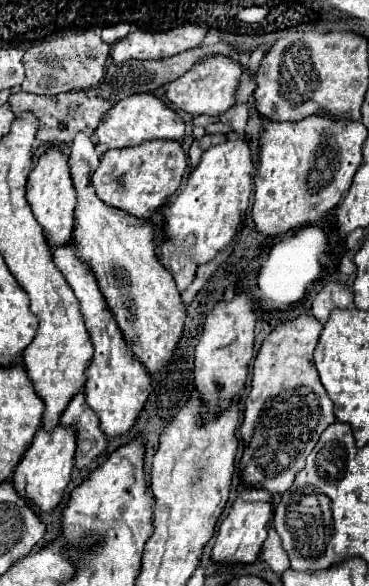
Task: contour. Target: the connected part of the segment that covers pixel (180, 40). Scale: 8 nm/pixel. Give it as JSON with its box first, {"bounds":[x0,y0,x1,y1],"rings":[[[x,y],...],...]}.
{"bounds":[110,24,208,64],"rings":[[[198,24],[180,26],[168,32],[134,30],[126,38],[112,44],[110,56],[116,64],[124,60],[160,60],[176,56],[188,48],[202,44],[208,28]]]}

